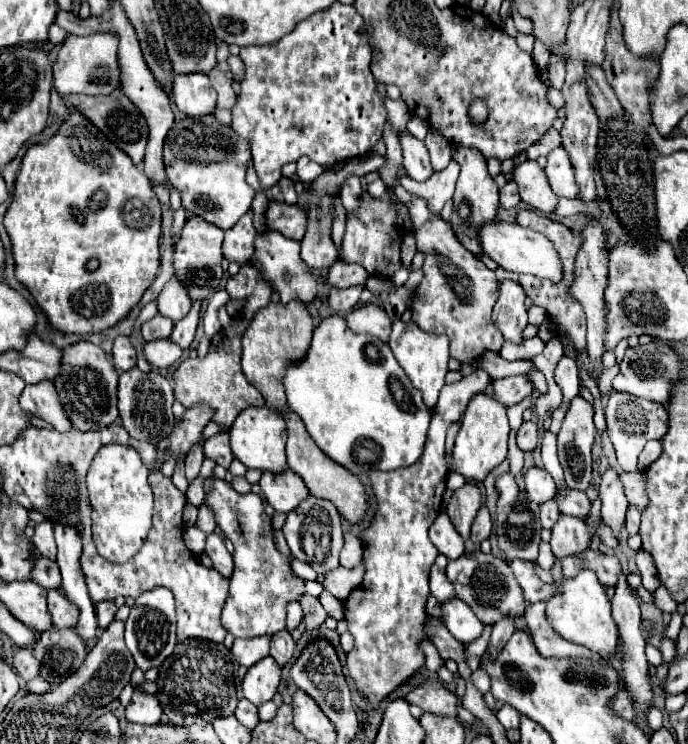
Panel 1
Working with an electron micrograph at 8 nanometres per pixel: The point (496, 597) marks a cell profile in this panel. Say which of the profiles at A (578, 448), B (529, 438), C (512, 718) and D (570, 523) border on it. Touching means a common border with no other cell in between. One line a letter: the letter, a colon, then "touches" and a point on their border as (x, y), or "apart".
A: apart
B: apart
C: apart
D: apart

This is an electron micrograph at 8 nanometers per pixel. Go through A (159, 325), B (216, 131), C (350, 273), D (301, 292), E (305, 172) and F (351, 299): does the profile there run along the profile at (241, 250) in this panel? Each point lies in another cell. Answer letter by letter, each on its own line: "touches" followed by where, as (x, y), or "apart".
A: apart
B: touches (237, 220)
C: apart
D: touches (254, 249)
E: apart
F: apart

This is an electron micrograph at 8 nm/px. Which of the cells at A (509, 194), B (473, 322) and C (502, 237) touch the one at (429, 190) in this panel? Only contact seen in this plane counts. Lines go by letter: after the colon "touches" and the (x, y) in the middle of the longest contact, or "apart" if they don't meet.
A: apart
B: touches (426, 204)
C: apart

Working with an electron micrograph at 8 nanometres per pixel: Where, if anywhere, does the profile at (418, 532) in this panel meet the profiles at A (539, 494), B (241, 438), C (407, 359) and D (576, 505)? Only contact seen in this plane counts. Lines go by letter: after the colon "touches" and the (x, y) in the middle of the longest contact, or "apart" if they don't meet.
A: apart
B: apart
C: touches (438, 397)
D: apart

